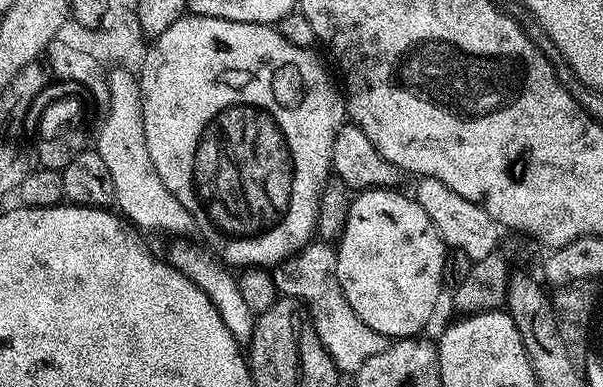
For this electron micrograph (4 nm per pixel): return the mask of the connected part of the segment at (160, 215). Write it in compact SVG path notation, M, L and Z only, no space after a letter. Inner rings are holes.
M127 69L114 70L116 71L112 74L110 72L108 76L110 108L98 136L96 151L102 156L113 177L117 207L120 206L131 218L129 221L139 229L166 230L172 236L189 235L194 226L192 217L178 198L166 188L150 159L149 149L146 148L139 79Z

